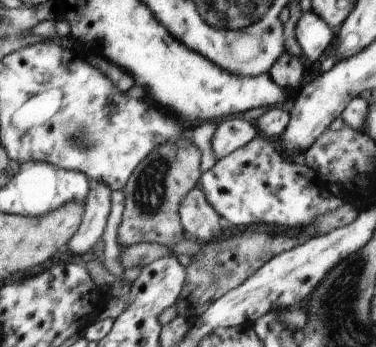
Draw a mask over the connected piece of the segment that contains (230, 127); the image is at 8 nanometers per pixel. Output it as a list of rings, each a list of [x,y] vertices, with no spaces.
[[[236,117],[217,121],[215,133],[210,141],[216,160],[220,161],[239,147],[244,147],[257,134],[257,129],[250,122]]]

